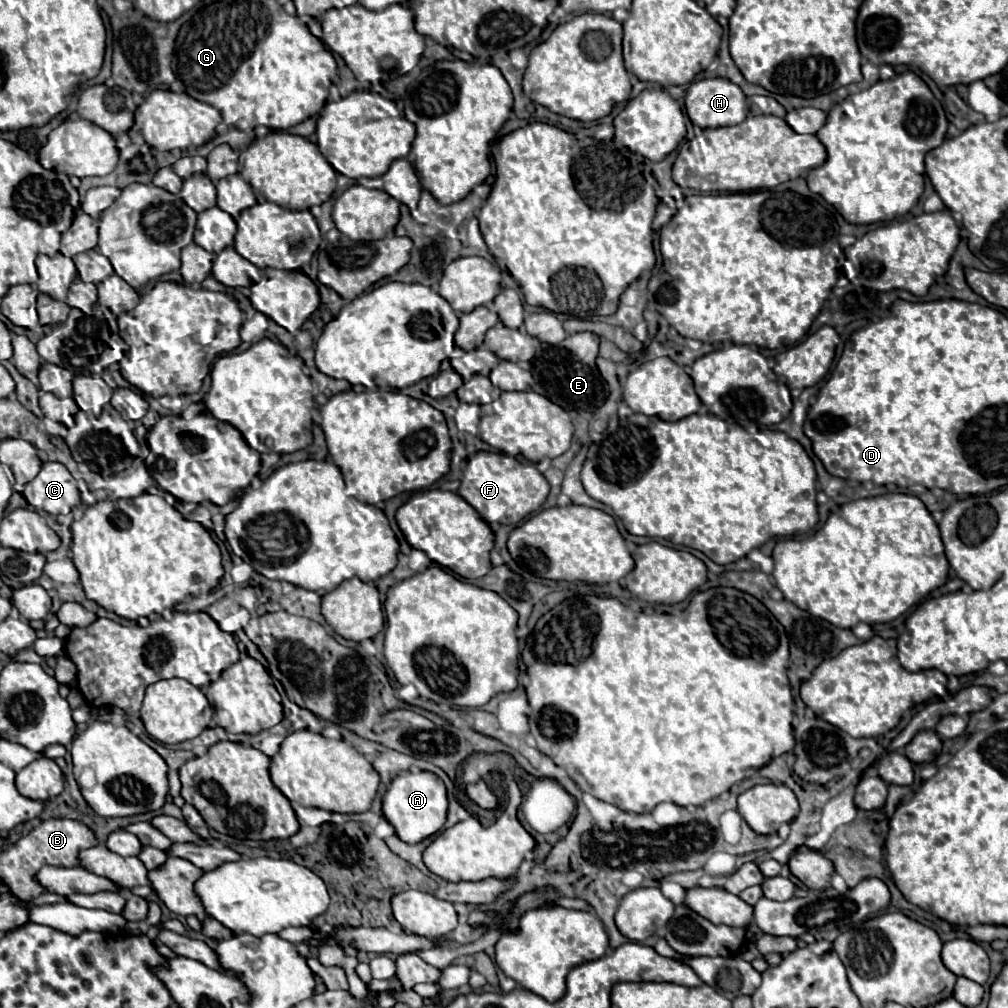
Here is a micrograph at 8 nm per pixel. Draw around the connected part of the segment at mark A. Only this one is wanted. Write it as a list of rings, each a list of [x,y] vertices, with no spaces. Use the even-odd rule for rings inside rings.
[[[402,772],[398,774],[388,792],[382,800],[382,812],[388,818],[388,822],[394,826],[396,836],[408,844],[422,842],[436,834],[444,822],[446,822],[446,810],[448,810],[448,798],[446,798],[446,786],[444,782],[432,774],[432,772]]]

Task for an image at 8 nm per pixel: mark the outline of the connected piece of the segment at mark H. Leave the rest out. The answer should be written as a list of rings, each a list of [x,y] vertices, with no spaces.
[[[726,78],[698,80],[686,90],[686,112],[692,124],[700,128],[736,126],[748,114],[748,100]]]

